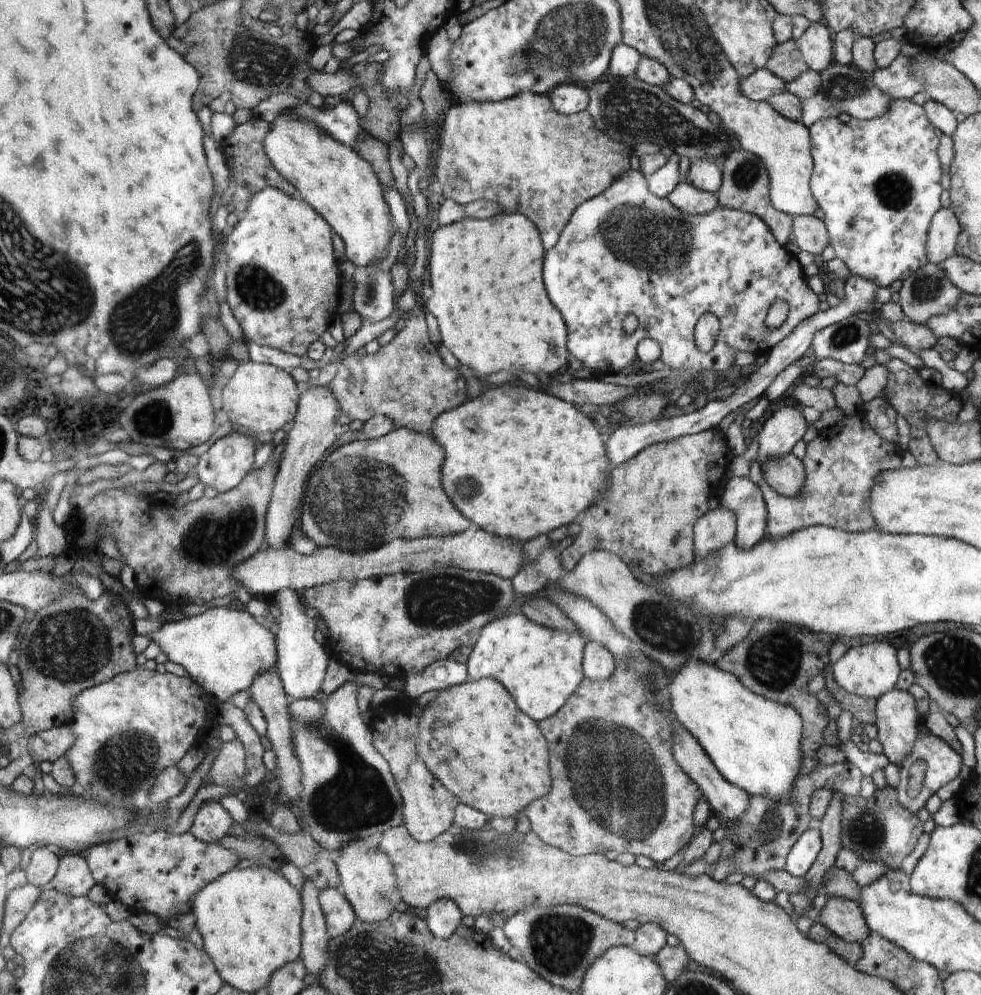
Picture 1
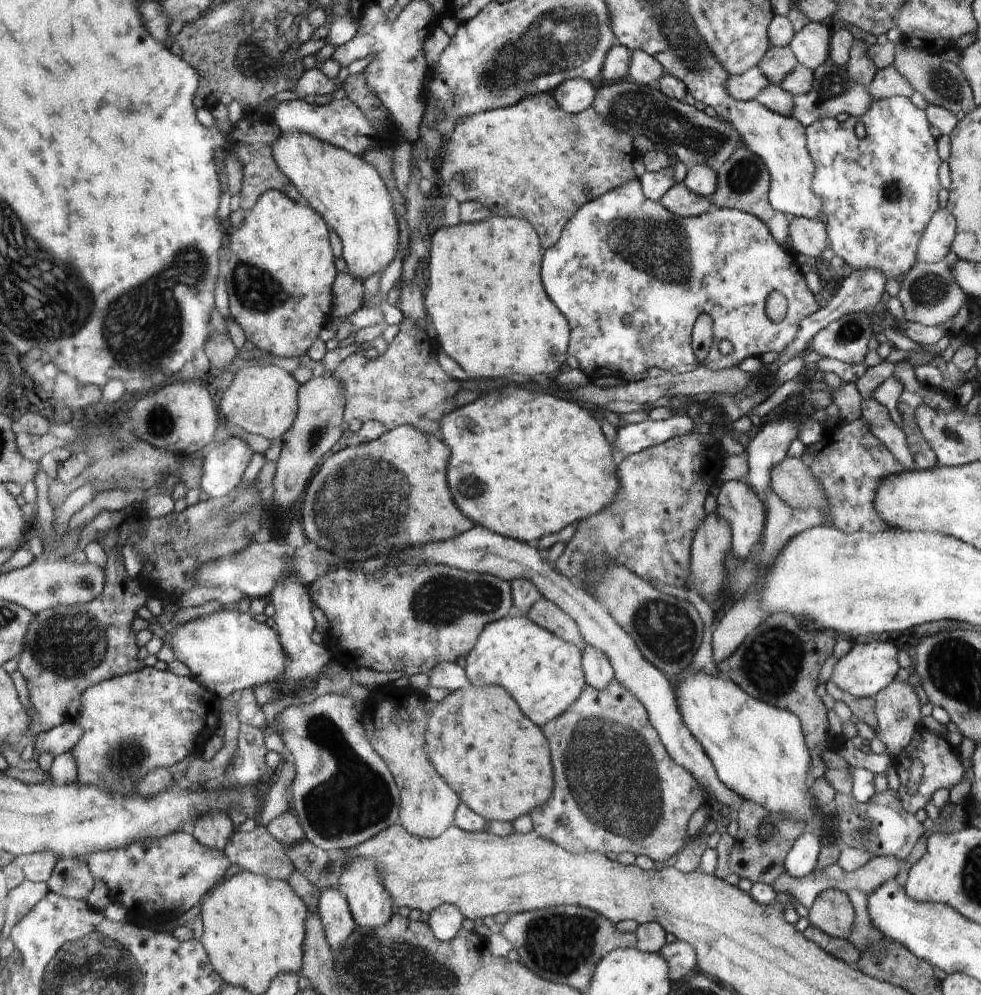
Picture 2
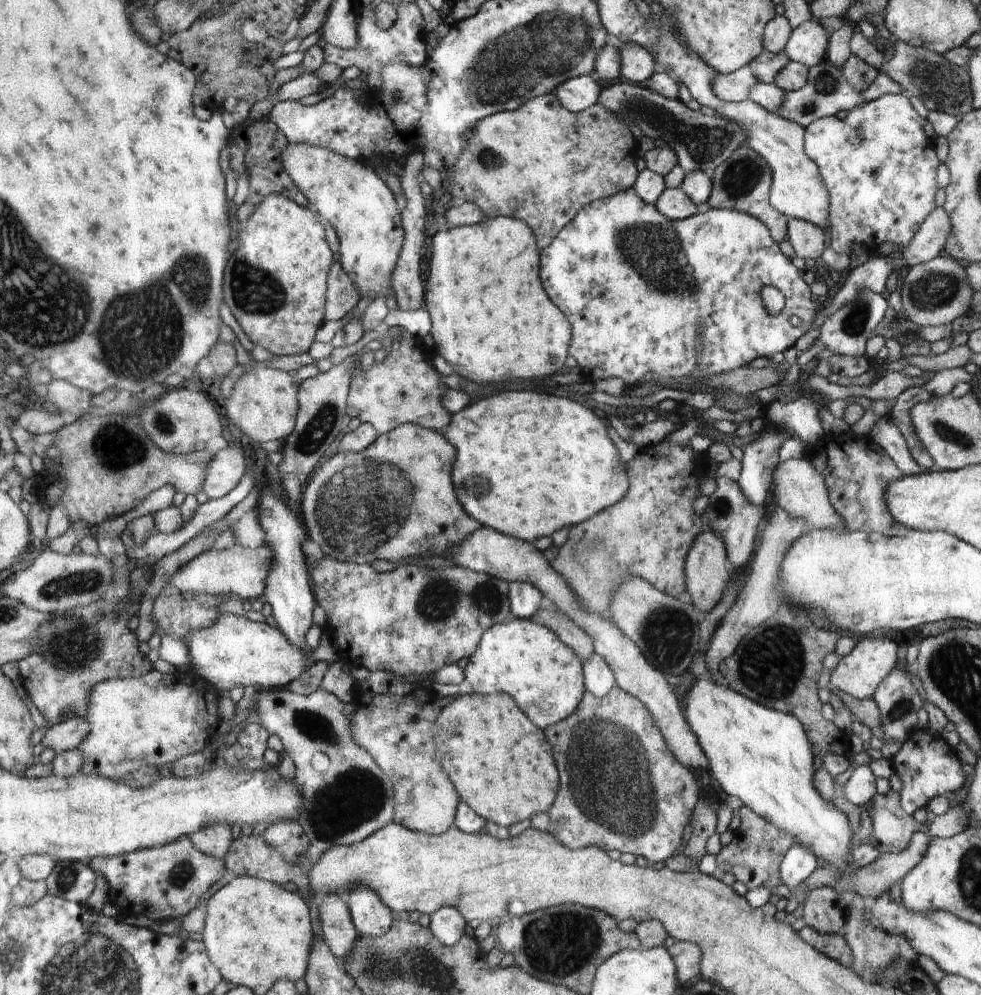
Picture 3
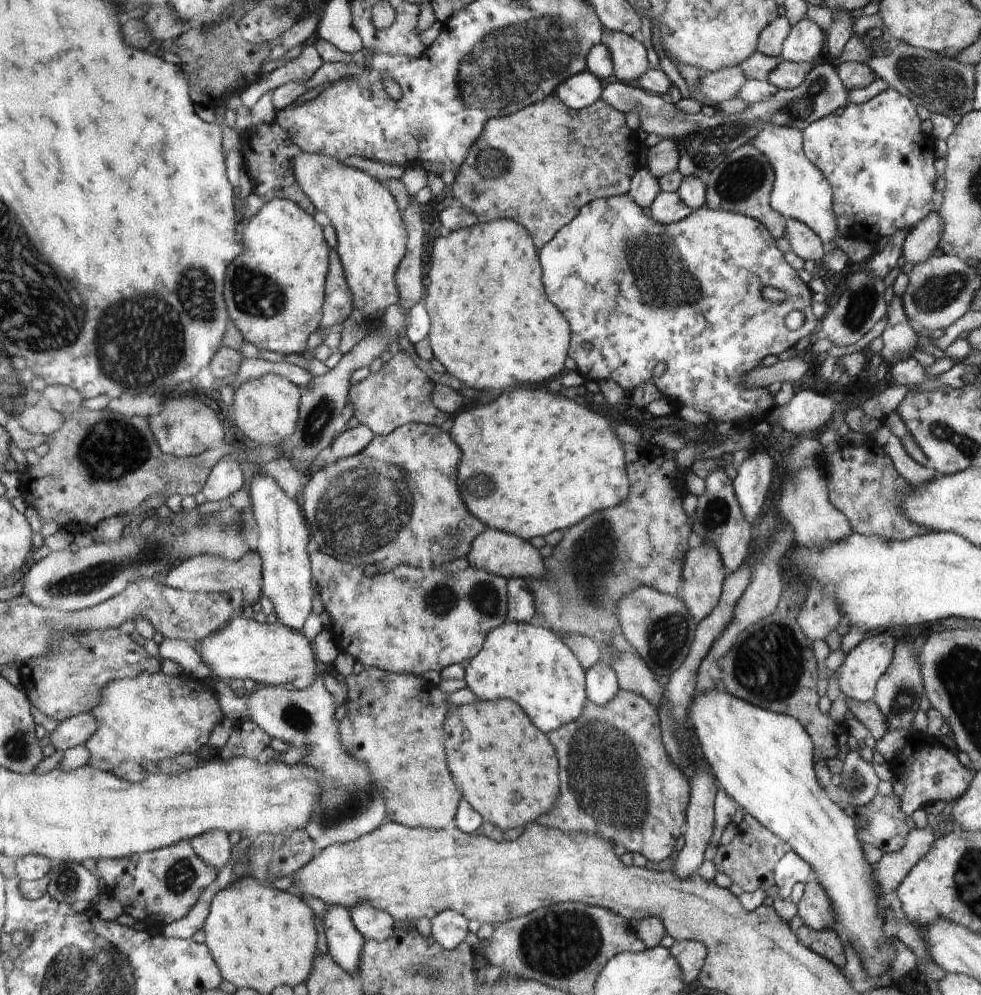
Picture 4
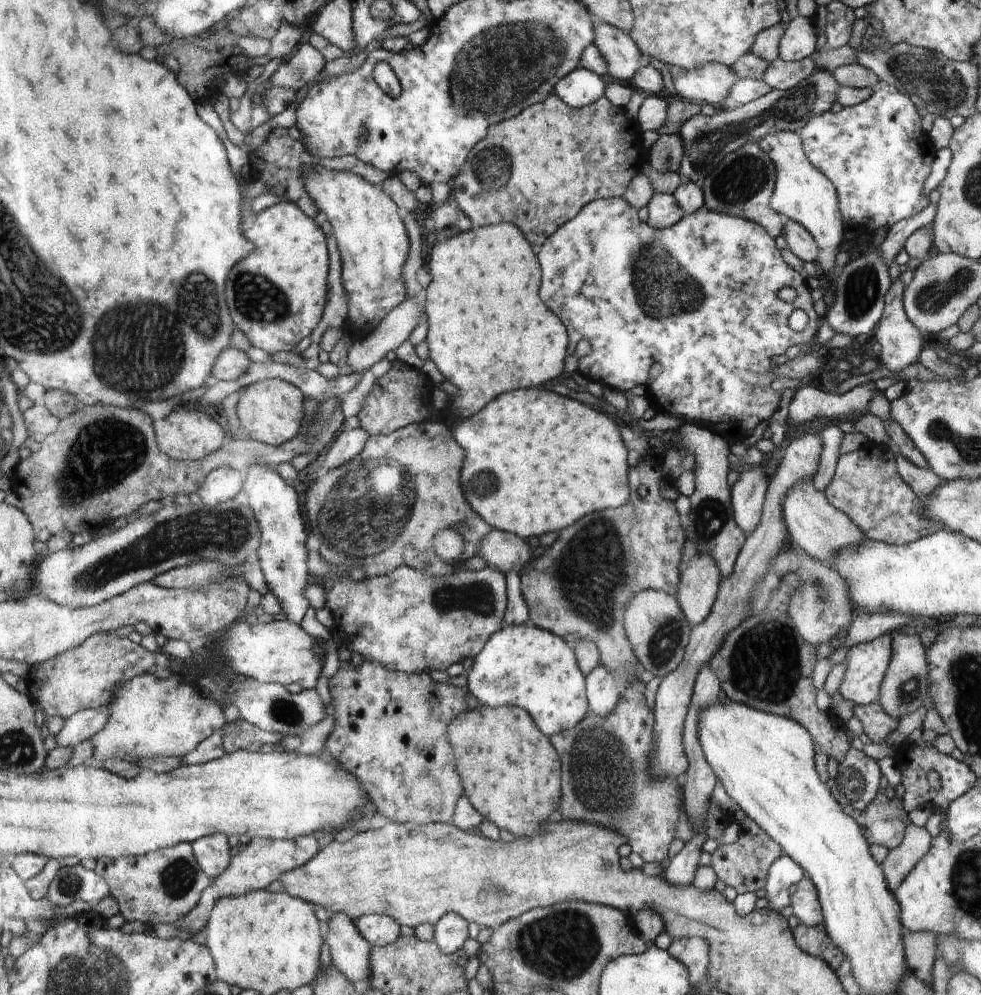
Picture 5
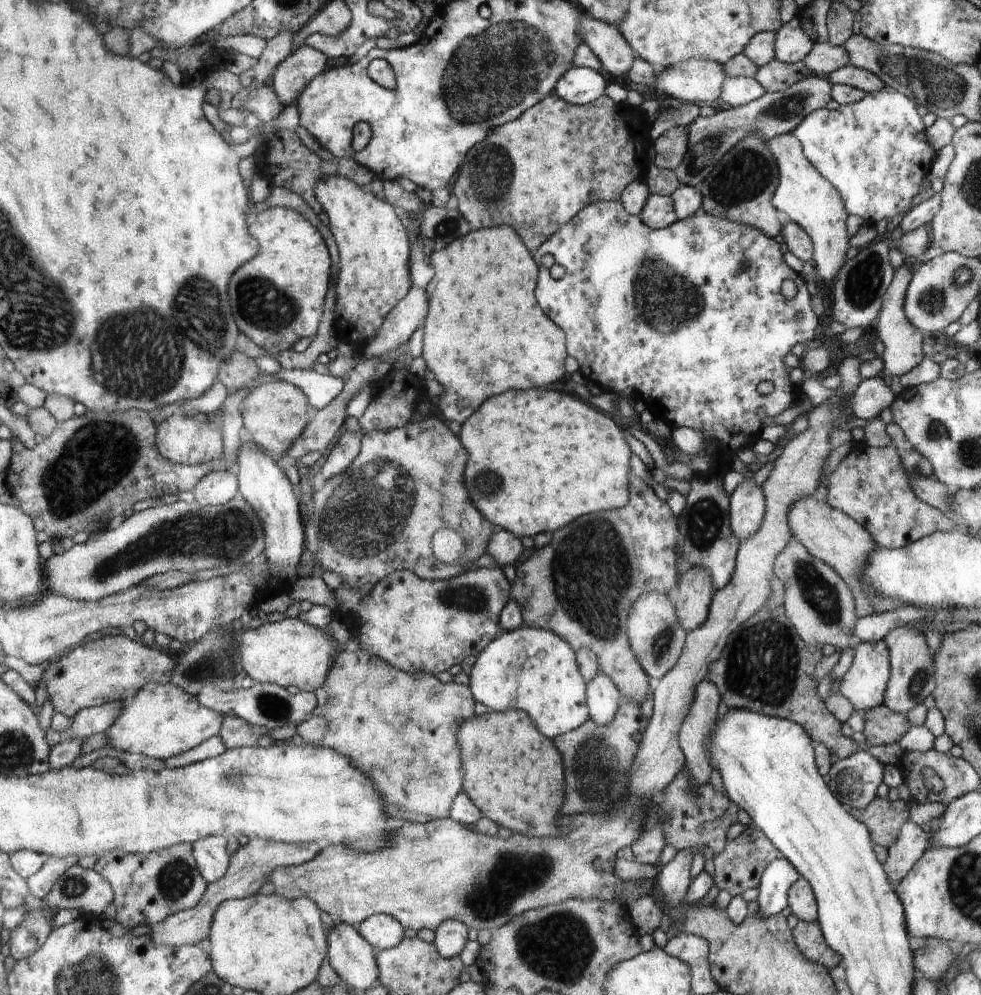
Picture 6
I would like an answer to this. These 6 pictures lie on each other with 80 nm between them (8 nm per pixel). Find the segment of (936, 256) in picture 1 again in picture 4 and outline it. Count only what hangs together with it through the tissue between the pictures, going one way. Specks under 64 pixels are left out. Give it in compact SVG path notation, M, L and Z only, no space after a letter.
M932 211L905 236L901 248L902 256L910 264L926 262L939 248L942 231L943 220L940 213Z

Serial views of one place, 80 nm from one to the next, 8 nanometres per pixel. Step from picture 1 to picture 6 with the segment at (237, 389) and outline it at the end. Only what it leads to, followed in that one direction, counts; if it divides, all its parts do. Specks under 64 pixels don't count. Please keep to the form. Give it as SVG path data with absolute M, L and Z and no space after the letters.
M264 378L256 385L243 400L241 415L243 426L252 435L253 441L271 456L280 456L301 436L308 424L308 401L304 396L305 391L286 381L276 378Z

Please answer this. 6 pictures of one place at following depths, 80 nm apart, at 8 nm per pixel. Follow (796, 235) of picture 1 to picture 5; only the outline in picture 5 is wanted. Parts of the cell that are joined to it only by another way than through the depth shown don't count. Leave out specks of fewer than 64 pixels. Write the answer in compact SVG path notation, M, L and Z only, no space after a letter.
M785 219L783 234L788 247L803 262L816 262L819 248L815 238L798 221Z

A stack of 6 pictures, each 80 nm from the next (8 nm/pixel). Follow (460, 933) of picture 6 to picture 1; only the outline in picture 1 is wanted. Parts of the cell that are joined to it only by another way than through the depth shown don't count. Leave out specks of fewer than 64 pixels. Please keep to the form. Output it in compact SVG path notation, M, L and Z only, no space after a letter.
M441 898L430 905L427 910L429 929L439 939L449 939L461 924L463 914L456 903L449 898Z

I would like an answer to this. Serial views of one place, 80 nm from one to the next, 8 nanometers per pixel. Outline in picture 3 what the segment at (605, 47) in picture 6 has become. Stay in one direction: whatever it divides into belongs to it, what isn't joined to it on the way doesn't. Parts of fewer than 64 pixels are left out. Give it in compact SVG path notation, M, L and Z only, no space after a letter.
M624 43L621 50L621 76L630 82L648 87L650 77L659 68L651 52L634 43Z

